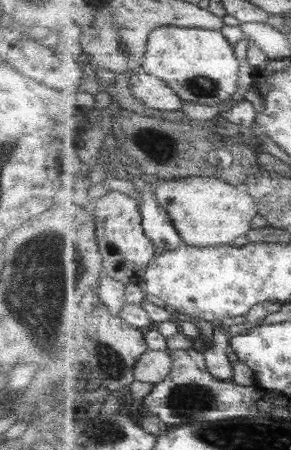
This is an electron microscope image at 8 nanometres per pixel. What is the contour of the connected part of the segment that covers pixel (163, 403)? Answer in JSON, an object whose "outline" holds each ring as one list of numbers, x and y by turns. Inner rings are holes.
{"outline":[[193,347,176,350,166,348,166,351,174,364,167,378,154,384,152,391,142,400,142,406,149,415,159,417,171,427,205,421,217,422,239,417,254,417,261,414,257,408,257,402,263,398,265,390,257,384,245,386,235,384,232,380,218,379,207,368,203,352]]}

